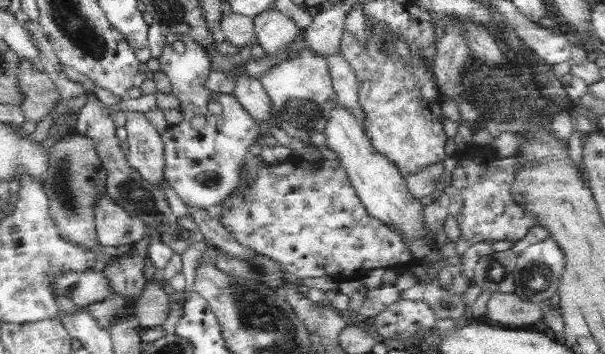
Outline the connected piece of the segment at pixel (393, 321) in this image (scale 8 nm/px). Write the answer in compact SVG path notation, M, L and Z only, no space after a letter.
M396 298L386 310L374 317L376 332L389 335L428 330L436 324L434 311L422 301Z

